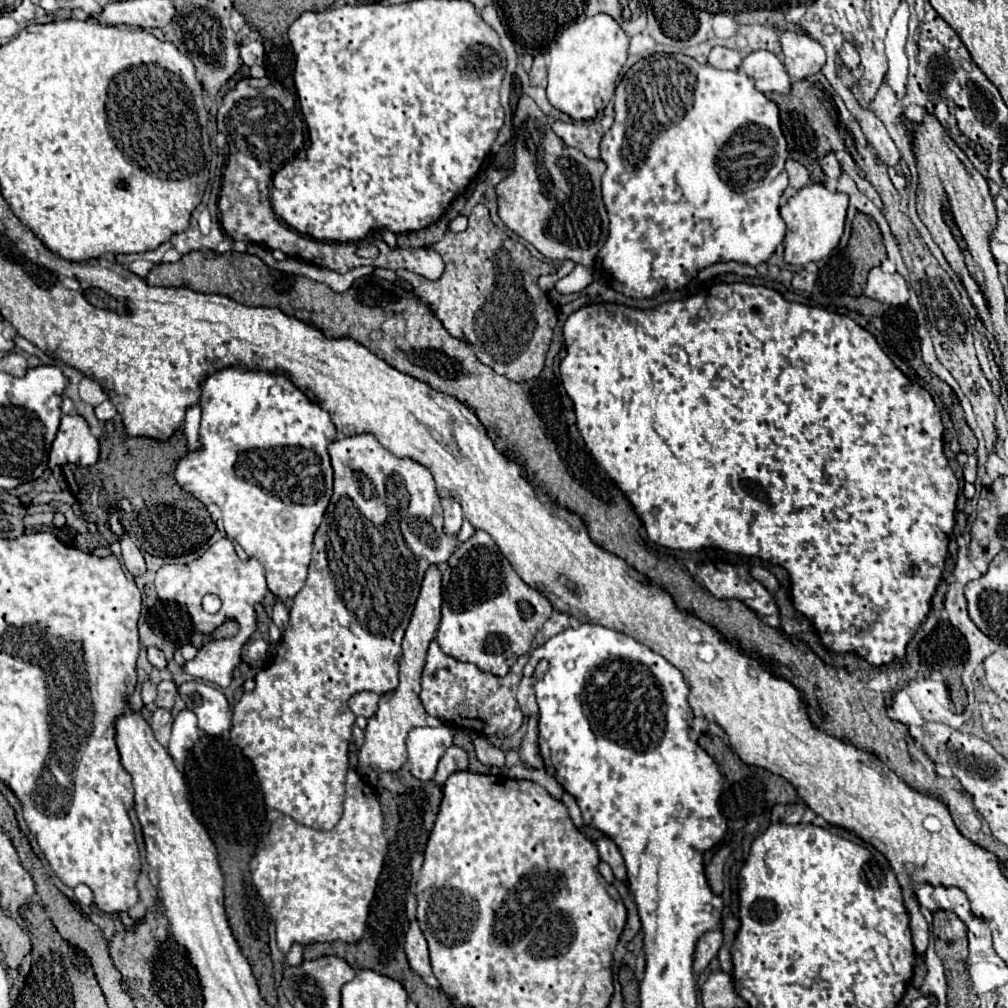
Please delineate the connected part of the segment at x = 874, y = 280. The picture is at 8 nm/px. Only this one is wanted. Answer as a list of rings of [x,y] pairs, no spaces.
[[[887,259],[871,269],[865,295],[887,305],[903,305],[909,299],[909,289],[905,279],[897,273],[896,265]]]

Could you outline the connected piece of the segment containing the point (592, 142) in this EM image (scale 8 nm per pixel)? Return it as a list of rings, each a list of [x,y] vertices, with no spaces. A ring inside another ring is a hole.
[[[601,117],[601,119],[589,119],[589,121],[555,121],[553,131],[565,141],[569,147],[581,149],[587,157],[597,159],[599,157],[599,143],[601,137],[609,131],[613,125],[613,117]]]

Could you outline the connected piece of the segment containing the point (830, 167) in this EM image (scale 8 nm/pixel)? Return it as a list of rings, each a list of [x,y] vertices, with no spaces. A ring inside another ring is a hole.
[[[827,153],[827,155],[819,161],[819,165],[821,165],[821,169],[825,171],[825,175],[827,175],[827,177],[831,177],[831,179],[837,179],[837,177],[841,175],[839,161],[835,159],[835,155],[833,155],[833,153]]]

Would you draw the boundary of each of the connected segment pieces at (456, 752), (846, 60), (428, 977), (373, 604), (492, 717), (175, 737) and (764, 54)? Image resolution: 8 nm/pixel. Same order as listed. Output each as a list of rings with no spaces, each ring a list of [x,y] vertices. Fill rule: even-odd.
[[[453,745],[453,747],[449,747],[449,749],[445,751],[445,755],[441,757],[441,761],[439,761],[439,765],[437,765],[435,781],[437,781],[439,785],[443,785],[445,779],[447,779],[453,771],[465,771],[465,769],[467,769],[467,753],[465,753],[461,747]]]
[[[845,41],[843,47],[839,49],[839,57],[841,57],[843,65],[849,67],[849,69],[855,69],[857,63],[859,63],[859,53],[857,53],[857,49],[849,41]]]
[[[411,921],[409,929],[407,929],[405,953],[407,953],[407,961],[409,961],[411,969],[417,971],[421,975],[421,979],[425,979],[425,983],[429,983],[429,987],[439,987],[439,981],[437,981],[437,977],[431,971],[427,941],[425,941],[417,921]]]
[[[361,433],[353,437],[345,437],[341,441],[333,441],[329,445],[331,465],[335,471],[335,487],[331,503],[323,515],[323,521],[315,533],[313,541],[313,559],[309,565],[309,575],[303,585],[303,589],[295,595],[291,613],[289,613],[289,627],[285,631],[283,643],[277,647],[275,659],[267,669],[261,669],[255,675],[255,689],[251,693],[245,693],[241,701],[233,707],[233,727],[231,727],[231,741],[241,747],[245,757],[253,763],[255,775],[259,779],[265,805],[271,809],[277,809],[289,817],[293,817],[297,823],[313,827],[313,829],[333,829],[343,813],[343,797],[345,797],[345,773],[349,769],[349,741],[351,741],[351,727],[355,723],[355,715],[349,711],[347,701],[351,695],[359,691],[375,691],[375,693],[389,693],[399,683],[399,661],[401,661],[401,641],[405,635],[405,627],[409,625],[415,599],[419,595],[421,579],[431,563],[443,563],[447,561],[453,551],[457,537],[447,537],[443,533],[443,513],[439,505],[439,495],[435,491],[433,475],[421,467],[413,459],[397,459],[389,451],[381,447],[381,443],[371,433]]]
[[[431,641],[421,681],[421,703],[431,717],[443,721],[445,725],[469,729],[483,737],[509,737],[523,723],[523,713],[519,709],[515,693],[523,677],[521,669],[527,659],[529,655],[517,659],[517,663],[509,669],[505,677],[497,677],[477,669],[477,665],[473,663],[463,663],[445,655],[439,643]]]
[[[183,709],[173,721],[173,733],[169,739],[169,753],[177,763],[183,763],[193,749],[195,741],[201,737],[199,727],[197,727],[197,717],[193,711]]]
[[[753,51],[749,53],[743,63],[741,69],[745,71],[747,77],[751,77],[755,81],[757,91],[761,93],[789,93],[791,91],[791,81],[789,75],[783,67],[783,63],[779,61],[777,55],[769,53],[769,51]]]

